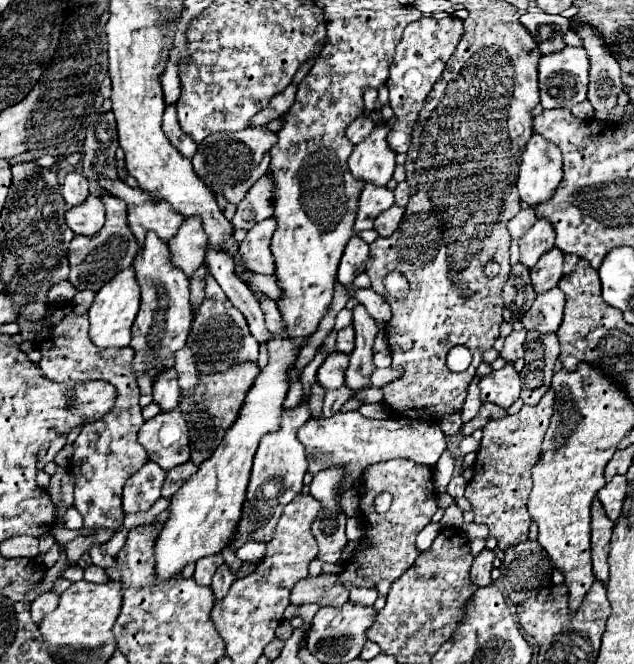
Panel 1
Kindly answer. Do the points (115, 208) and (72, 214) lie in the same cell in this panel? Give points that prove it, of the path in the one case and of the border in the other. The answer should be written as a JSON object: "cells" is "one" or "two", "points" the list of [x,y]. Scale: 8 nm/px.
{"cells":"two","points":[[75,235],[95,236],[104,227],[105,204],[102,204],[99,194]]}

